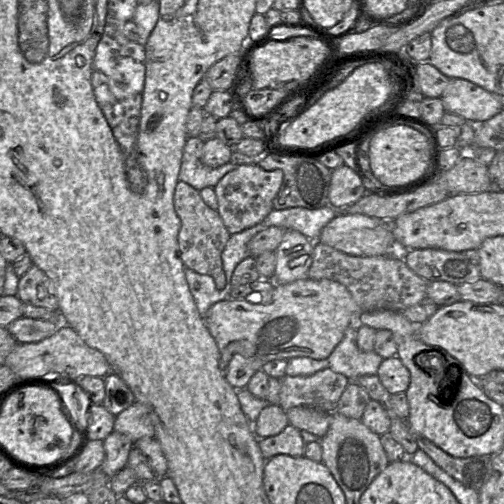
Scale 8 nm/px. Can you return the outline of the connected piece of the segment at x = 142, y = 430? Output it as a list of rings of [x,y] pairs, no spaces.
[[[135,402],[115,417],[114,431],[126,435],[133,442],[154,437],[151,411],[146,405]]]

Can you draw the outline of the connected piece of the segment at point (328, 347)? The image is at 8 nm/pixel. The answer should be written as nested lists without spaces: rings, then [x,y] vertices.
[[[307,277],[277,284],[268,304],[225,299],[213,304],[203,318],[217,343],[224,378],[235,390],[242,390],[252,375],[270,361],[295,357],[326,359],[346,329],[356,324],[357,316],[358,306],[343,284]]]

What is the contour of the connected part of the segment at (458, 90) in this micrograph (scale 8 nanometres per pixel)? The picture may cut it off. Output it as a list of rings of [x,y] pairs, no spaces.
[[[450,78],[447,87],[441,95],[441,99],[446,112],[457,114],[472,124],[483,123],[503,109],[501,95],[492,93],[462,78]]]

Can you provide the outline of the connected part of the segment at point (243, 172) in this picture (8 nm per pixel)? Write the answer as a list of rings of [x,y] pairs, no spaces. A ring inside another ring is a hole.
[[[256,163],[238,165],[219,180],[214,187],[218,201],[217,211],[230,234],[256,225],[273,210],[273,200],[282,180],[282,170],[264,170]]]

